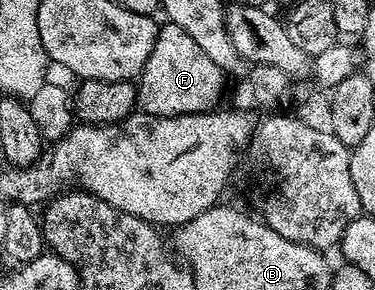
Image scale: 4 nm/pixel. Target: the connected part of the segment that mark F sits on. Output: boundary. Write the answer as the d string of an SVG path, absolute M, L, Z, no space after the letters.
M167 21L159 25L156 44L152 44L152 52L136 79L136 102L141 113L161 118L204 114L221 103L218 101L222 98L222 78L223 70L208 60L204 48L200 48L184 28Z

